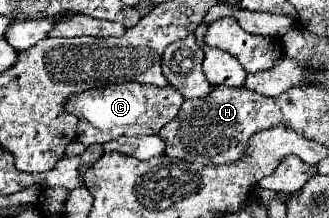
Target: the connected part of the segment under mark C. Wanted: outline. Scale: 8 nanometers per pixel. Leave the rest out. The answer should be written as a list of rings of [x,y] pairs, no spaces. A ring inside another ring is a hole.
[[[128,81],[76,93],[70,97],[70,101],[66,101],[66,109],[78,117],[76,139],[88,147],[94,143],[112,141],[120,135],[156,135],[168,121],[178,115],[182,103],[184,97],[172,85],[156,87]]]

